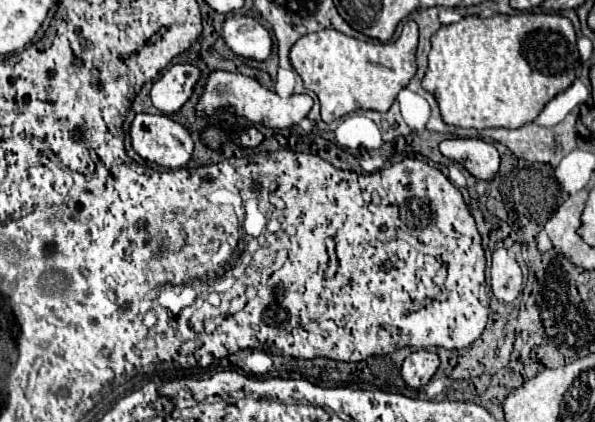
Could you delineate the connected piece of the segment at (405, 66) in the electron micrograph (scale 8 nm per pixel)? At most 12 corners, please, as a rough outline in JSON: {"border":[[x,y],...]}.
{"border":[[418,26],[362,42],[302,36],[290,64],[324,122],[388,112],[416,72]]}

